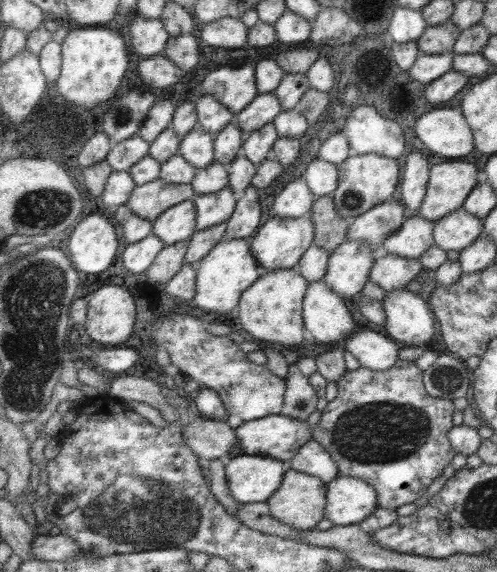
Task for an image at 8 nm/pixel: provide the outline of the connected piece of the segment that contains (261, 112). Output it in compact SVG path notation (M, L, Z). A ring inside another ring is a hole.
M274 92L259 93L247 108L236 114L235 122L243 134L248 135L275 120L282 111Z

